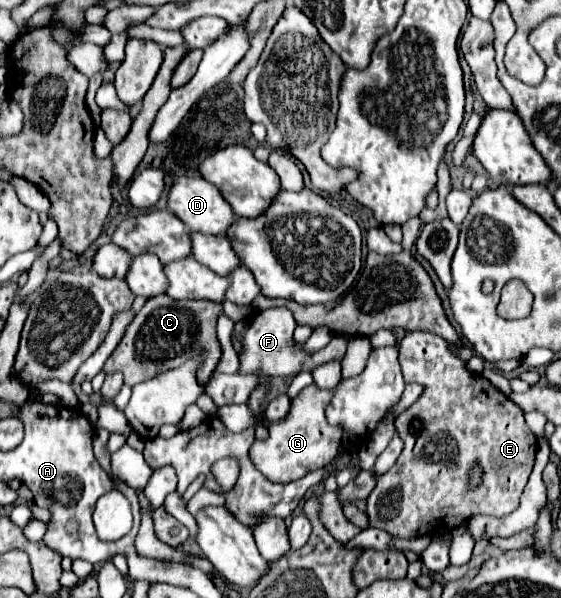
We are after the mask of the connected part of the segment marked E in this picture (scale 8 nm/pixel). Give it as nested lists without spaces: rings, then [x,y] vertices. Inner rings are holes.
[[[407,332],[399,342],[399,362],[405,382],[419,382],[425,386],[421,398],[395,418],[397,434],[403,440],[403,452],[395,466],[387,470],[375,484],[367,498],[369,528],[385,530],[393,538],[415,536],[439,536],[457,528],[473,514],[507,516],[519,506],[521,492],[529,480],[535,464],[535,434],[527,428],[523,410],[517,408],[505,394],[491,386],[481,374],[469,372],[465,362],[447,350],[447,342],[429,332]],[[481,464],[485,474],[483,482],[475,490],[467,490],[469,466]]]

